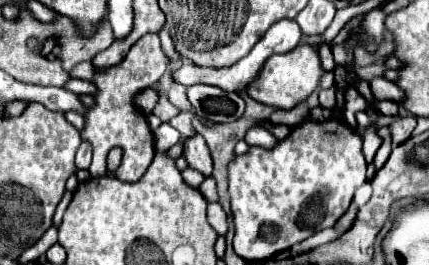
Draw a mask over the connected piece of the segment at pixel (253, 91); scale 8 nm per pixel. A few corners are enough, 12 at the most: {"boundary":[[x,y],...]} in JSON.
{"boundary":[[317,47],[265,61],[249,97],[293,109],[319,87]]}

